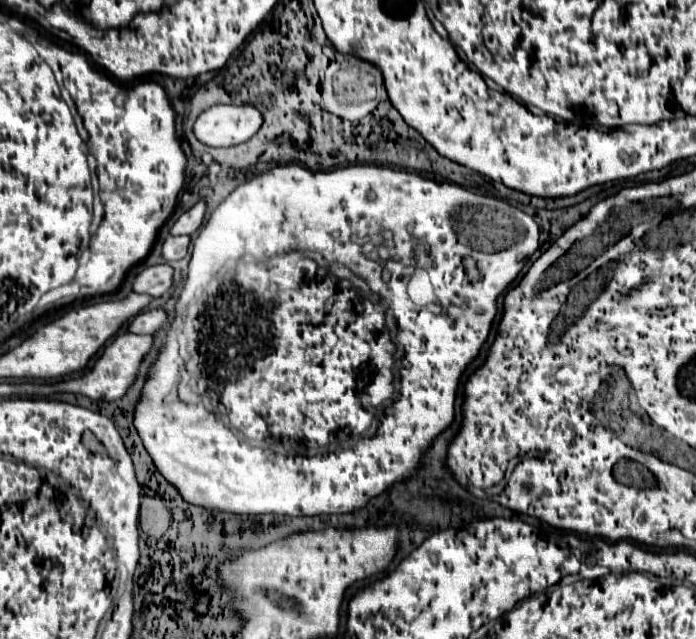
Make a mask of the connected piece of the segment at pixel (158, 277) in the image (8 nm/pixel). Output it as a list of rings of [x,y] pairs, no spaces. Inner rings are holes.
[[[168,263],[152,265],[142,269],[132,285],[134,293],[144,293],[150,297],[162,297],[172,285],[172,267]]]

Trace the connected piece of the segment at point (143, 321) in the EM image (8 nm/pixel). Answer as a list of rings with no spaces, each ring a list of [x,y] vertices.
[[[152,309],[152,311],[142,311],[140,315],[136,315],[130,325],[128,331],[130,333],[138,333],[138,335],[152,335],[154,331],[158,331],[164,323],[166,323],[166,313],[162,309]]]

